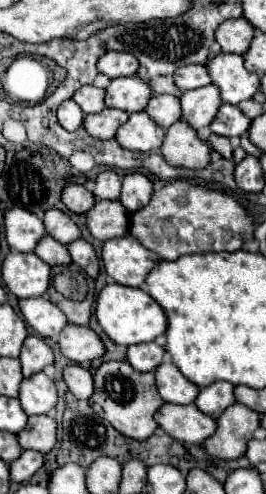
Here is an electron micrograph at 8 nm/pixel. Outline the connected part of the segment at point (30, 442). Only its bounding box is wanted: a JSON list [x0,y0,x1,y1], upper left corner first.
[18,416,56,454]

